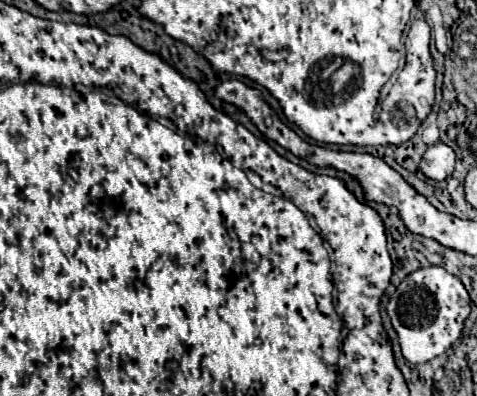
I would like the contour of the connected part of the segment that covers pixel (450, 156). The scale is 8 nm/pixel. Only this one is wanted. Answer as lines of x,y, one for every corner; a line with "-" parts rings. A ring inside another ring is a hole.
437,142
427,148
423,160
421,160
421,172
431,180
445,180
455,170
455,152
443,144

